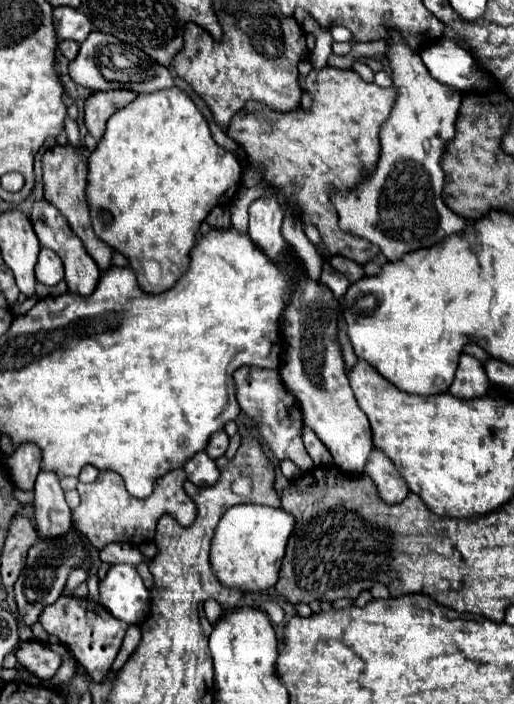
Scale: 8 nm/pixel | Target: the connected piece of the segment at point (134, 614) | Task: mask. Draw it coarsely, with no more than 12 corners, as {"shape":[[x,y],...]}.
{"shape":[[115,564],[99,582],[99,604],[141,624],[151,594],[133,564]]}

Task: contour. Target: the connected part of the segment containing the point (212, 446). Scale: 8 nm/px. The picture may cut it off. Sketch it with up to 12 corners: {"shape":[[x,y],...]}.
{"shape":[[227,432],[211,436],[205,452],[213,460],[221,458],[229,446]]}

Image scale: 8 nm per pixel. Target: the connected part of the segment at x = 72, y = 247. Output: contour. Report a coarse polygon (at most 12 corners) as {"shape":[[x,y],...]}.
{"shape":[[47,200],[33,206],[41,246],[65,266],[69,292],[91,296],[99,268]]}

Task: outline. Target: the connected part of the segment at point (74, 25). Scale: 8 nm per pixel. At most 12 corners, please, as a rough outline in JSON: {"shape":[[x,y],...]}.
{"shape":[[71,6],[53,10],[59,40],[81,44],[89,32],[87,16]]}

